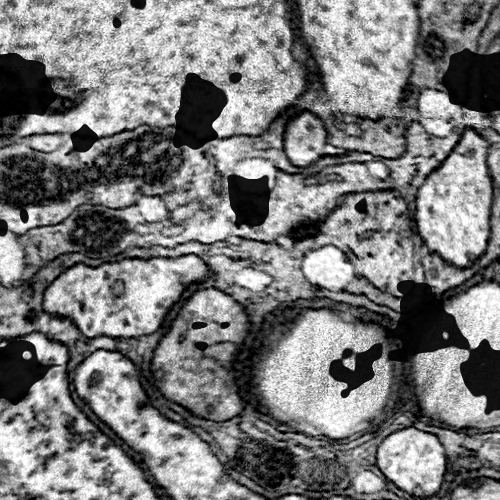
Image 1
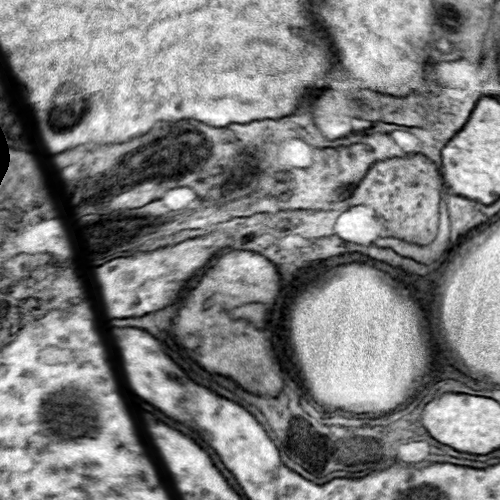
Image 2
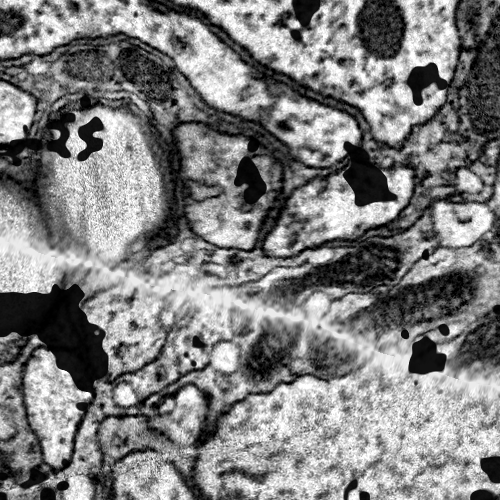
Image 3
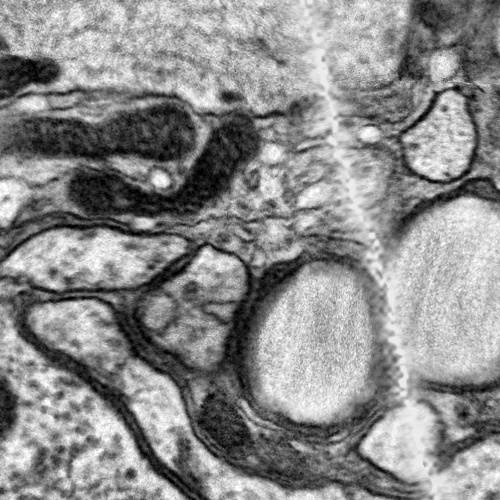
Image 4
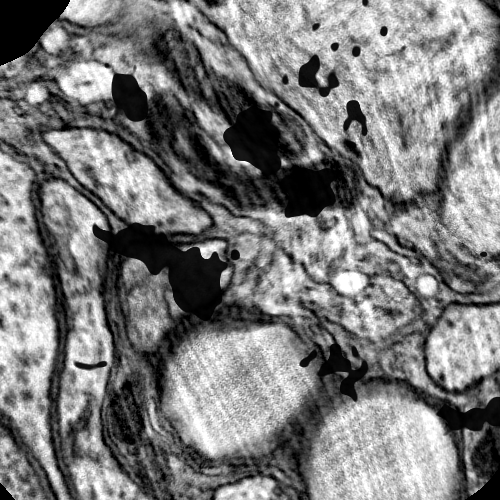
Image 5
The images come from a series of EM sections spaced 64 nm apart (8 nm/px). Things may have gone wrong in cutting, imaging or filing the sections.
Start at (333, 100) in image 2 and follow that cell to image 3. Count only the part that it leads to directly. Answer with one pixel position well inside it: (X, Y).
(182, 425)

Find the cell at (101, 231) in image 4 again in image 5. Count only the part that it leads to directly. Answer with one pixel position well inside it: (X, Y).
(140, 194)

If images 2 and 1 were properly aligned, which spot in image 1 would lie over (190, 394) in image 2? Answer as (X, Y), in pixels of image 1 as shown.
(143, 417)

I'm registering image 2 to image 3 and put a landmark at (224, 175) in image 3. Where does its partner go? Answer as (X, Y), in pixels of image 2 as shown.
(223, 330)

